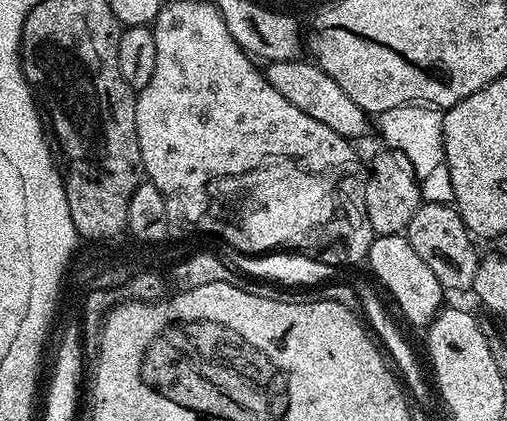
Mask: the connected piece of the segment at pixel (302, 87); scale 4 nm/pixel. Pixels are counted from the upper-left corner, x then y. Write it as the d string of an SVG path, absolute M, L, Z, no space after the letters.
M303 60L270 62L265 69L269 83L273 83L273 87L277 87L277 92L285 95L285 99L289 99L293 107L301 107L305 115L317 119L317 123L325 123L325 127L337 131L337 135L348 139L365 136L369 121L368 113L357 107L357 103L353 103L353 99L345 95L344 89L335 80L329 79L329 75L325 75L325 71L321 71L321 67L316 65L314 60Z

